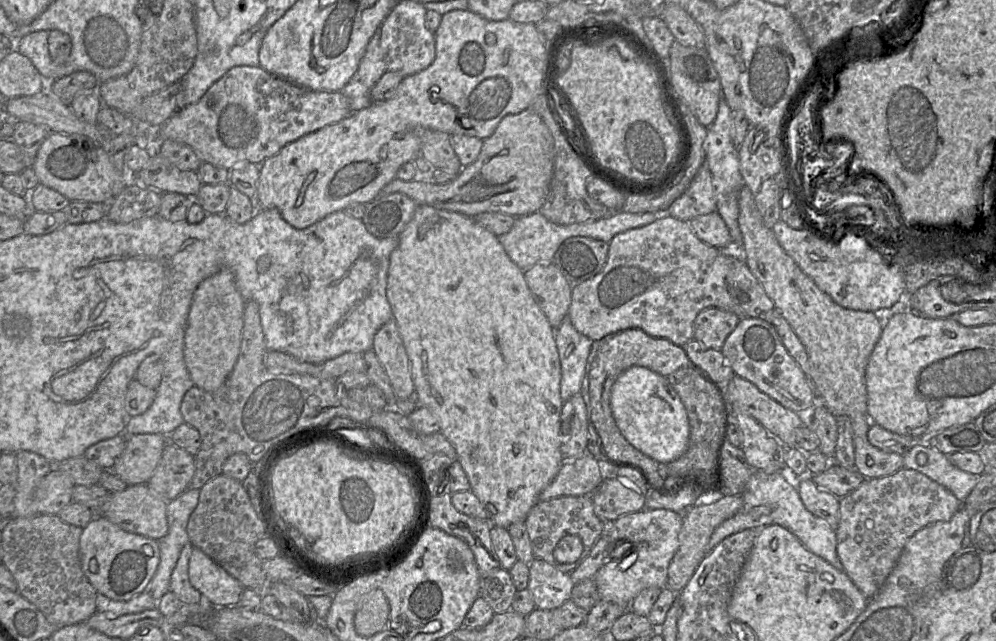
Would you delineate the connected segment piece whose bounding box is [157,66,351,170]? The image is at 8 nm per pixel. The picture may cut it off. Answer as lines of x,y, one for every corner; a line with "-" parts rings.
236,66
194,104
177,110
157,128
159,139
189,146
202,162
231,170
241,163
261,165
284,146
351,114
340,91
313,91
275,76
261,66

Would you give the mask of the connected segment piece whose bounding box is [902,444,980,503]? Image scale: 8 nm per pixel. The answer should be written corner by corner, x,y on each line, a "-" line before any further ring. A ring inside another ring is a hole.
917,444
903,456
903,467
916,470
942,485
962,503
979,481
980,475
954,466
946,454
935,447

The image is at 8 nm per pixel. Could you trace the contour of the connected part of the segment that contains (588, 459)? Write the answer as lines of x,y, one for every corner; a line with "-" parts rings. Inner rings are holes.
585,452
563,463
555,478
540,493
539,501
560,496
591,495
602,480
598,460

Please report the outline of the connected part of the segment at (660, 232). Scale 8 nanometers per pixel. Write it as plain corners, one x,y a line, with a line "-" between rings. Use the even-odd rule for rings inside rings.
666,215
656,219
654,222
648,225
629,229
627,231
616,234
608,243
608,245
609,248
607,260
602,270
592,278
573,285
571,291
571,303
567,312
567,315
575,329
591,340
600,340
607,335
618,333
628,328
639,328
652,337
666,338
676,345
684,346
693,338
694,320
698,313
705,308
716,307
726,311
734,312
740,318
746,317
743,316
743,312
733,301
731,295
728,292
726,284
726,275
731,268
731,263
733,260
743,259
742,256
736,250
719,250
702,242
694,234
688,222
679,220
670,215

